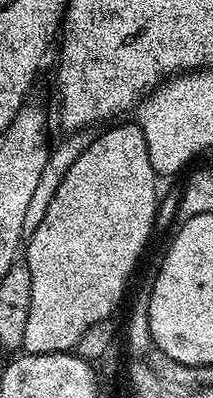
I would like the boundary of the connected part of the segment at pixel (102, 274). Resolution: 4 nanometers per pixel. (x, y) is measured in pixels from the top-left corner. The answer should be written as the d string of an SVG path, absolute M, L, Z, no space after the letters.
M137 122L121 123L107 126L103 135L87 142L80 157L76 157L76 161L60 181L56 197L52 197L48 213L44 213L44 221L40 221L36 230L29 232L28 242L24 247L24 262L32 273L32 305L21 346L25 354L73 352L84 329L92 329L92 325L110 319L126 291L126 282L150 239L150 230L158 215L159 180L152 169L144 133Z

